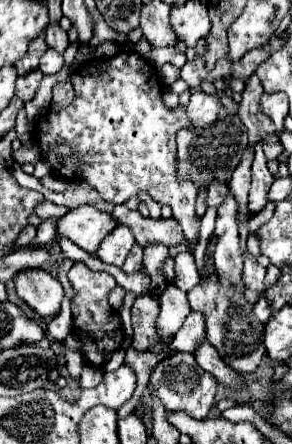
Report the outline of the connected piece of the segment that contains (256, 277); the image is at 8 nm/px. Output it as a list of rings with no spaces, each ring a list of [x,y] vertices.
[[[244,250],[244,270],[242,270],[242,280],[246,286],[250,286],[252,290],[264,292],[264,276],[266,276],[266,268],[258,264],[258,260]]]

